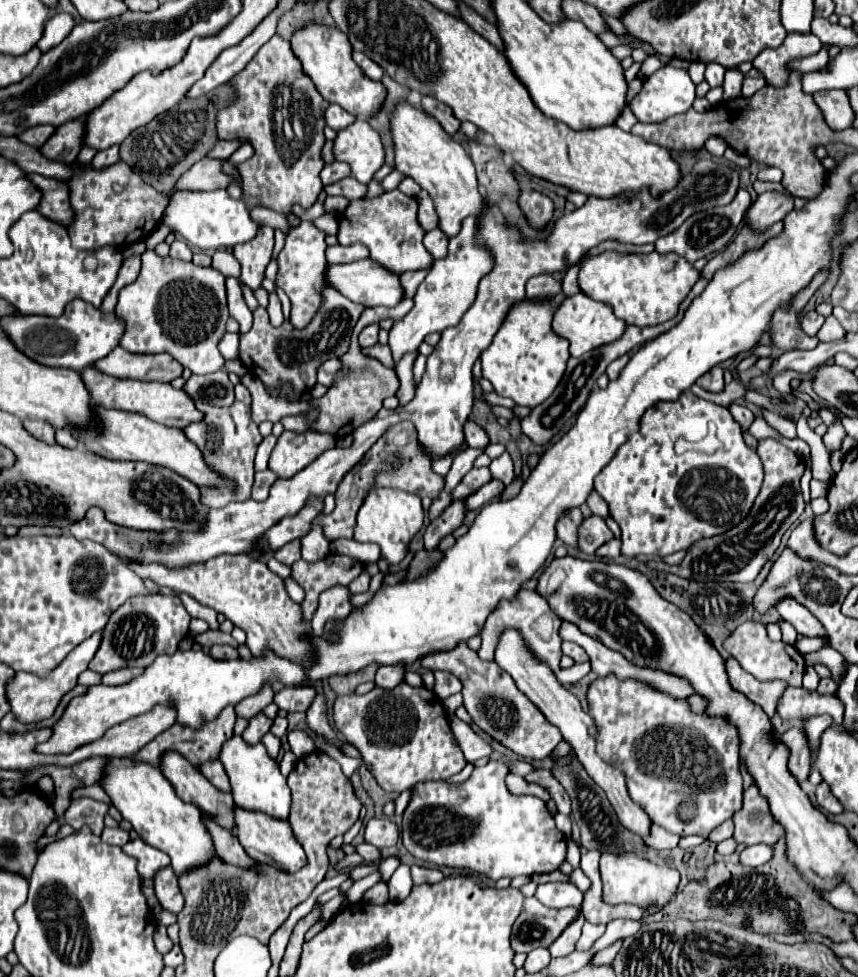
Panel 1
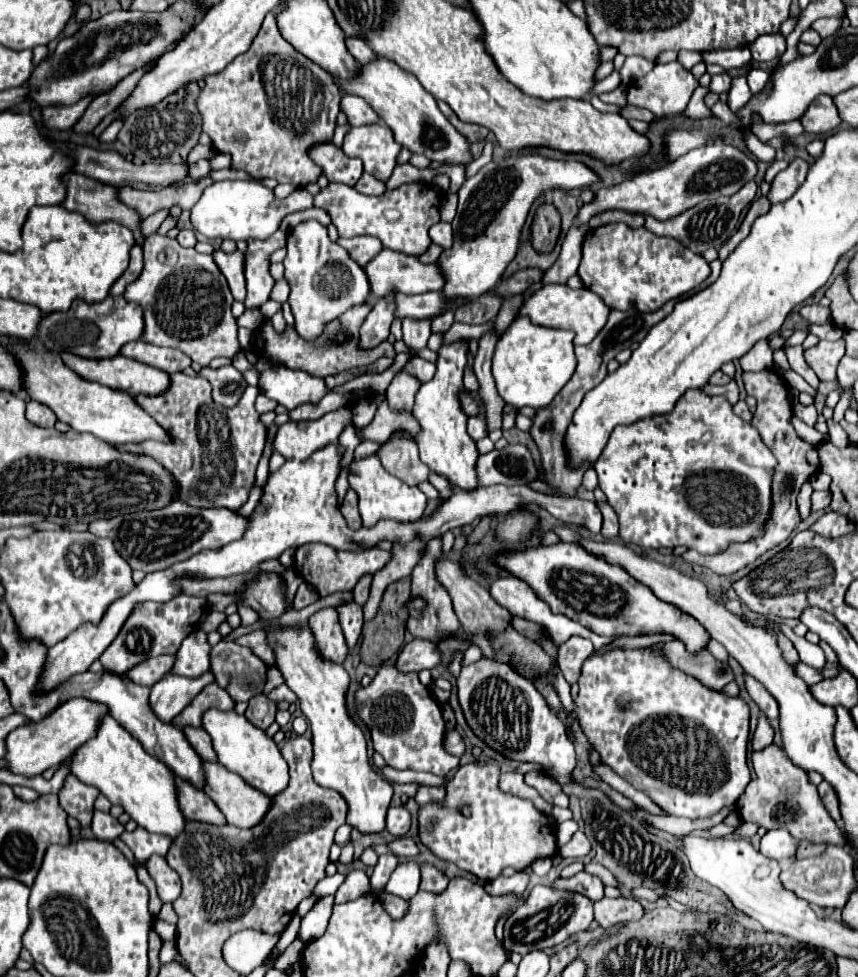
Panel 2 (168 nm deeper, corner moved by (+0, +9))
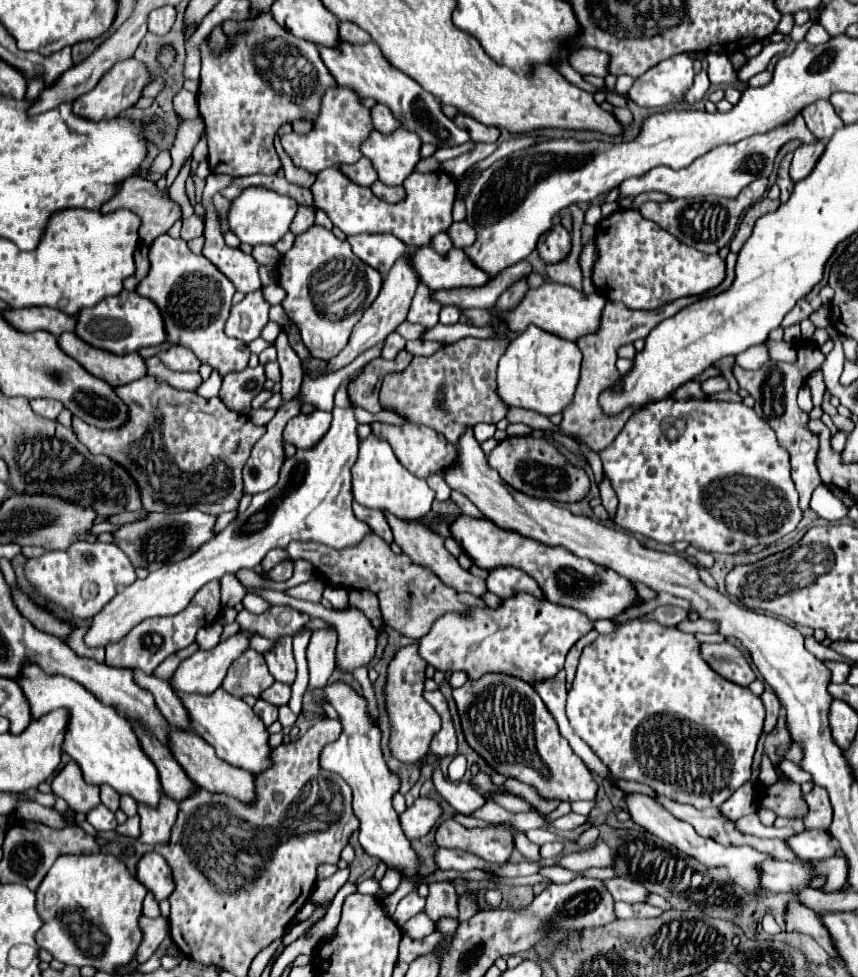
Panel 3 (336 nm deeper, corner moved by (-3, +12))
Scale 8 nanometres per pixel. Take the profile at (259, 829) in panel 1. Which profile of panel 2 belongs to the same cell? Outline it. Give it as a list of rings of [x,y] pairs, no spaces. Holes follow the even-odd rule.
[[[204,762],[204,792],[218,804],[226,820],[236,828],[254,828],[268,814],[272,800],[260,790],[246,786],[238,774],[228,772],[222,764]]]

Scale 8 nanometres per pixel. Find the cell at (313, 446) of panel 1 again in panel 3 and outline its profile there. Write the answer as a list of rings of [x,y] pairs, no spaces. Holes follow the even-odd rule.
[[[319,409],[309,415],[301,413],[289,419],[283,431],[283,439],[285,443],[293,443],[297,449],[309,449],[321,441],[321,437],[329,431],[329,427],[331,427],[331,413]]]

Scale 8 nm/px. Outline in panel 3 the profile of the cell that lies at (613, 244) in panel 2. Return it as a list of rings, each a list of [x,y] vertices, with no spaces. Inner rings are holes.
[[[619,209],[595,227],[599,259],[593,269],[593,283],[607,301],[621,301],[629,309],[659,309],[675,299],[703,295],[725,279],[725,259],[705,255],[669,235],[657,223],[641,217],[635,209]]]

